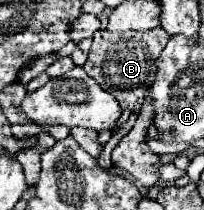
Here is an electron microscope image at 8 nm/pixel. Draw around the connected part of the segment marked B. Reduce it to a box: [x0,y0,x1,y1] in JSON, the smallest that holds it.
[85,28,169,112]

